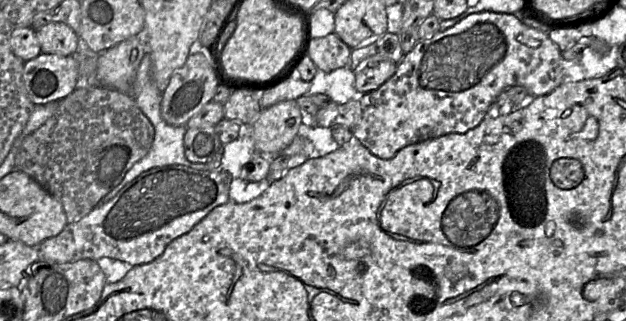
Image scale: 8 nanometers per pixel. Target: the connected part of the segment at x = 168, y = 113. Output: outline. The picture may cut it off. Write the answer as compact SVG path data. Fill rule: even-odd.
M206 47L202 51L189 55L186 62L176 69L162 91L160 104L161 116L166 123L173 126L186 125L188 120L197 114L207 103L212 101L217 88L211 60Z

